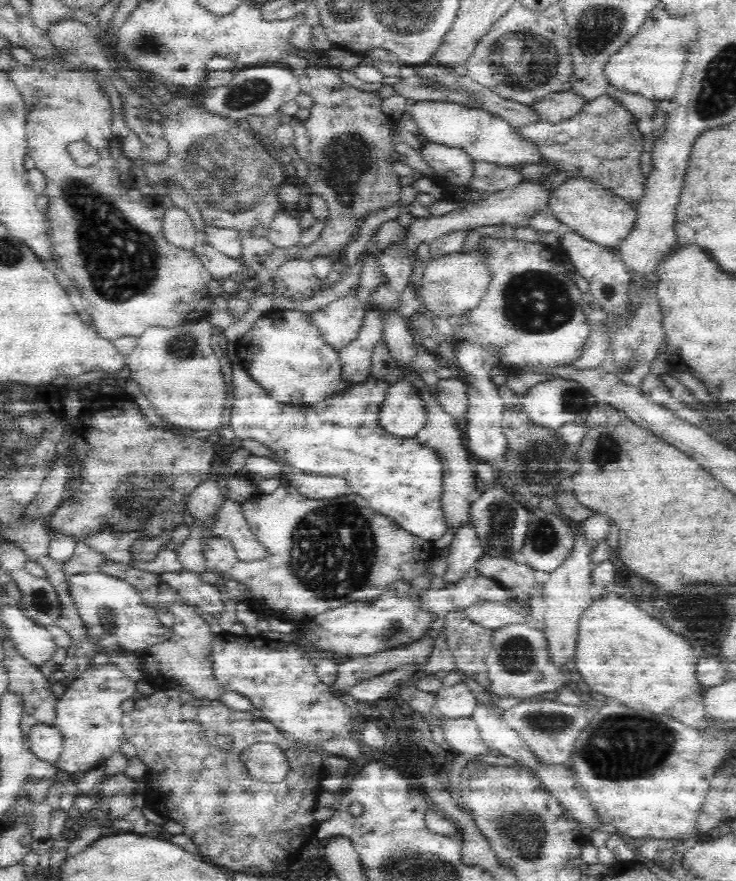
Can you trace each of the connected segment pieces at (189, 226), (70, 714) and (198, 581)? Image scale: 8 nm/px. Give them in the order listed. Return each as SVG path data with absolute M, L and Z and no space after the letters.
M173 206L167 209L163 222L163 234L171 246L182 250L194 250L198 245L197 229L187 212Z
M106 663L89 664L76 680L62 688L64 696L57 700L53 722L63 736L63 749L55 762L60 770L68 774L88 771L120 750L120 746L127 742L121 721L124 715L122 702L136 694L136 686L137 681L116 663Z
M182 567L180 572L166 572L163 574L163 581L166 582L169 586L172 586L172 589L178 592L181 595L181 598L188 602L192 607L198 607L200 612L204 612L204 614L210 614L214 616L218 616L220 612L222 612L222 597L220 597L220 593L215 588L214 585L210 585L199 574L188 571Z

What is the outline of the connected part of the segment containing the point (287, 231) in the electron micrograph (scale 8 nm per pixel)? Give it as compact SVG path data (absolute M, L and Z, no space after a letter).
M279 211L269 224L269 230L264 236L274 249L288 250L296 247L302 236L299 219Z

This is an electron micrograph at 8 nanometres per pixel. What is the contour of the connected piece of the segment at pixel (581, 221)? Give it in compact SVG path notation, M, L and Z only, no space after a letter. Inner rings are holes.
M571 176L553 188L549 205L552 213L565 226L565 230L584 236L608 250L616 250L634 228L634 205L588 176Z

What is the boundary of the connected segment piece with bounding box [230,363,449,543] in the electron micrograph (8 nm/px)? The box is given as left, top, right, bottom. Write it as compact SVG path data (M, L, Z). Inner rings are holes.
M232 363L232 368L234 401L230 424L236 434L237 443L246 438L253 438L276 453L283 464L303 473L342 477L346 479L350 493L364 498L372 510L387 516L406 532L431 543L442 538L449 524L446 523L446 513L442 505L443 480L438 457L433 450L428 450L414 438L396 438L380 430L377 416L389 389L386 382L372 377L367 382L355 384L338 395L326 397L308 406L296 406L279 403L270 398L242 364Z

